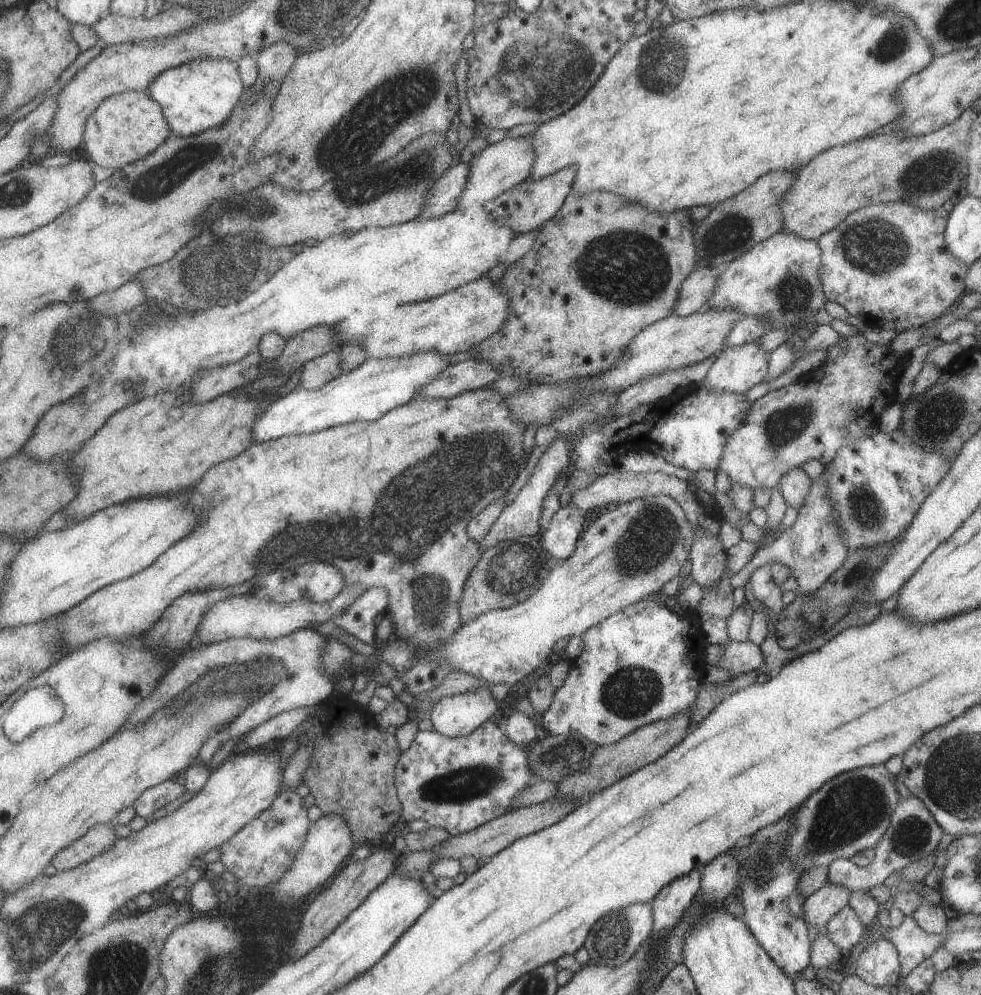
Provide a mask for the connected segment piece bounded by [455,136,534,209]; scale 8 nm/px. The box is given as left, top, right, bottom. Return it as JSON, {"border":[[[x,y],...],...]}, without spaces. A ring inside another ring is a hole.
{"border":[[[505,137],[487,145],[470,160],[469,174],[455,209],[464,209],[471,205],[489,206],[491,201],[503,191],[530,178],[530,168],[534,159],[534,150],[529,137]]]}

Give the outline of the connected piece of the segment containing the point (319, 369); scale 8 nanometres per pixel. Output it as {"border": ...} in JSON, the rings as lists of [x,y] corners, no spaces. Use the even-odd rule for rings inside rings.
{"border":[[[338,348],[308,360],[303,364],[297,388],[305,390],[321,388],[326,382],[333,380],[342,373],[341,363]]]}

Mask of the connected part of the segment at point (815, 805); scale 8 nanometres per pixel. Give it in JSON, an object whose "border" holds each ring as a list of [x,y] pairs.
{"border":[[[883,764],[851,770],[831,778],[789,814],[790,825],[788,832],[784,834],[784,845],[780,848],[782,856],[802,873],[813,867],[826,868],[835,859],[850,860],[854,854],[862,850],[873,850],[887,830],[891,815],[901,798],[897,793],[895,781],[896,777],[889,773]]]}

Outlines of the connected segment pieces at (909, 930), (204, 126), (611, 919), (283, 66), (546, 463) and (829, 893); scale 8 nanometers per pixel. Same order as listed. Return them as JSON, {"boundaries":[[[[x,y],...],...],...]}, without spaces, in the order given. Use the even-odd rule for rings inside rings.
{"boundaries":[[[[904,915],[903,922],[894,929],[883,928],[876,920],[871,924],[885,939],[891,942],[898,952],[901,979],[929,958],[943,942],[943,935],[927,934],[911,915]]],[[[201,58],[164,70],[148,84],[145,92],[158,102],[171,132],[186,137],[221,126],[243,89],[236,61]]],[[[629,903],[619,911],[608,911],[589,928],[583,946],[587,949],[591,963],[601,966],[619,966],[631,958],[638,946],[652,932],[652,912],[649,903]]],[[[277,41],[262,48],[253,55],[258,74],[262,78],[267,76],[271,80],[283,79],[300,52],[299,49],[285,41]]],[[[563,438],[554,440],[533,467],[531,477],[516,494],[513,502],[502,509],[498,519],[491,525],[485,537],[475,542],[480,547],[486,549],[504,540],[515,540],[520,536],[535,536],[539,534],[541,528],[538,520],[541,514],[541,503],[544,496],[549,494],[555,480],[567,468],[569,462],[568,456],[569,449],[567,441]]],[[[825,883],[802,902],[802,916],[806,926],[823,926],[838,910],[848,904],[846,888]]]]}

